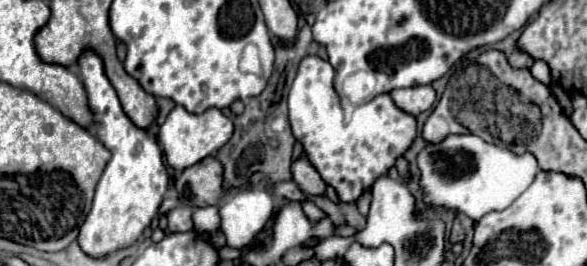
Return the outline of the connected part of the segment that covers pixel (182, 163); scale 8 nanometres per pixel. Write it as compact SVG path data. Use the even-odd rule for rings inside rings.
M174 106L174 110L166 116L164 124L160 124L158 140L164 148L168 166L172 166L176 172L182 172L182 170L194 166L196 162L204 160L206 156L216 154L230 140L232 132L234 132L232 120L218 108L210 108L210 110L202 112L200 116L196 116L196 114L190 114L188 110L184 110L182 106Z

